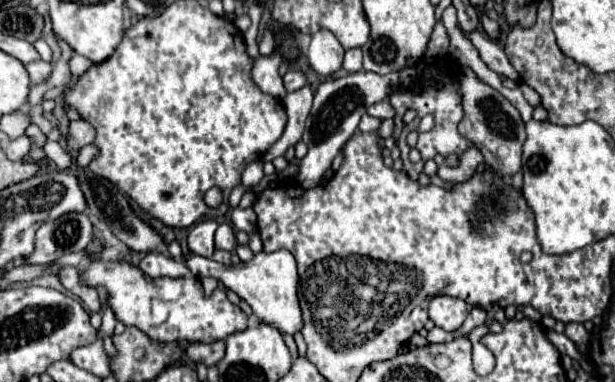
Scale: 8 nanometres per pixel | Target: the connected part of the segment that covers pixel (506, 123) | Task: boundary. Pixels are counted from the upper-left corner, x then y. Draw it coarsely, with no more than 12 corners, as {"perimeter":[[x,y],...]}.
{"perimeter":[[461,67],[459,133],[501,175],[521,169],[519,111]]}

